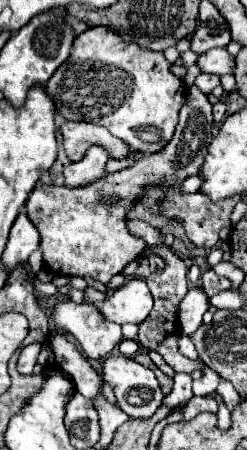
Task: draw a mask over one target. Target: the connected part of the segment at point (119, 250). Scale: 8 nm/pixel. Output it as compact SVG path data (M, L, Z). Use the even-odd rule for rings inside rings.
M195 85L185 93L186 102L179 110L179 124L171 142L143 160L135 162L131 168L109 174L107 178L79 186L67 188L57 184L39 182L31 196L27 198L25 212L33 226L41 234L43 268L53 276L91 276L107 284L115 274L133 262L141 250L147 246L137 236L131 236L127 228L129 210L143 198L149 186L159 186L163 180L179 180L197 174L201 170L207 146L213 138L213 114L211 102Z

